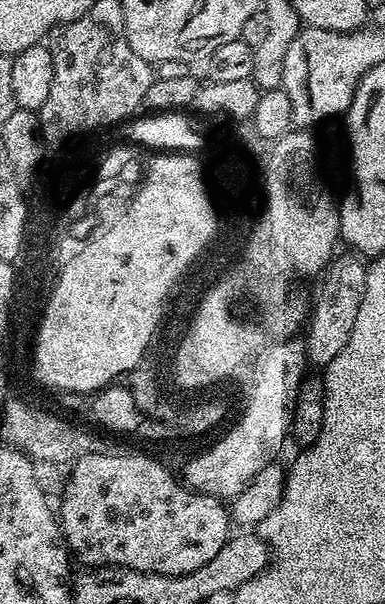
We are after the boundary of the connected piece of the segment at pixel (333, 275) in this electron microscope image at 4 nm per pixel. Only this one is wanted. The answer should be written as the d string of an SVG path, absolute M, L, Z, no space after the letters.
M341 254L323 276L324 284L320 287L320 296L317 297L316 308L312 311L312 324L308 327L307 362L312 365L317 363L317 368L320 369L334 361L334 357L342 353L346 341L350 341L350 333L354 329L354 321L358 321L358 309L362 309L362 297L366 293L368 267L365 260L355 254L347 254Z

